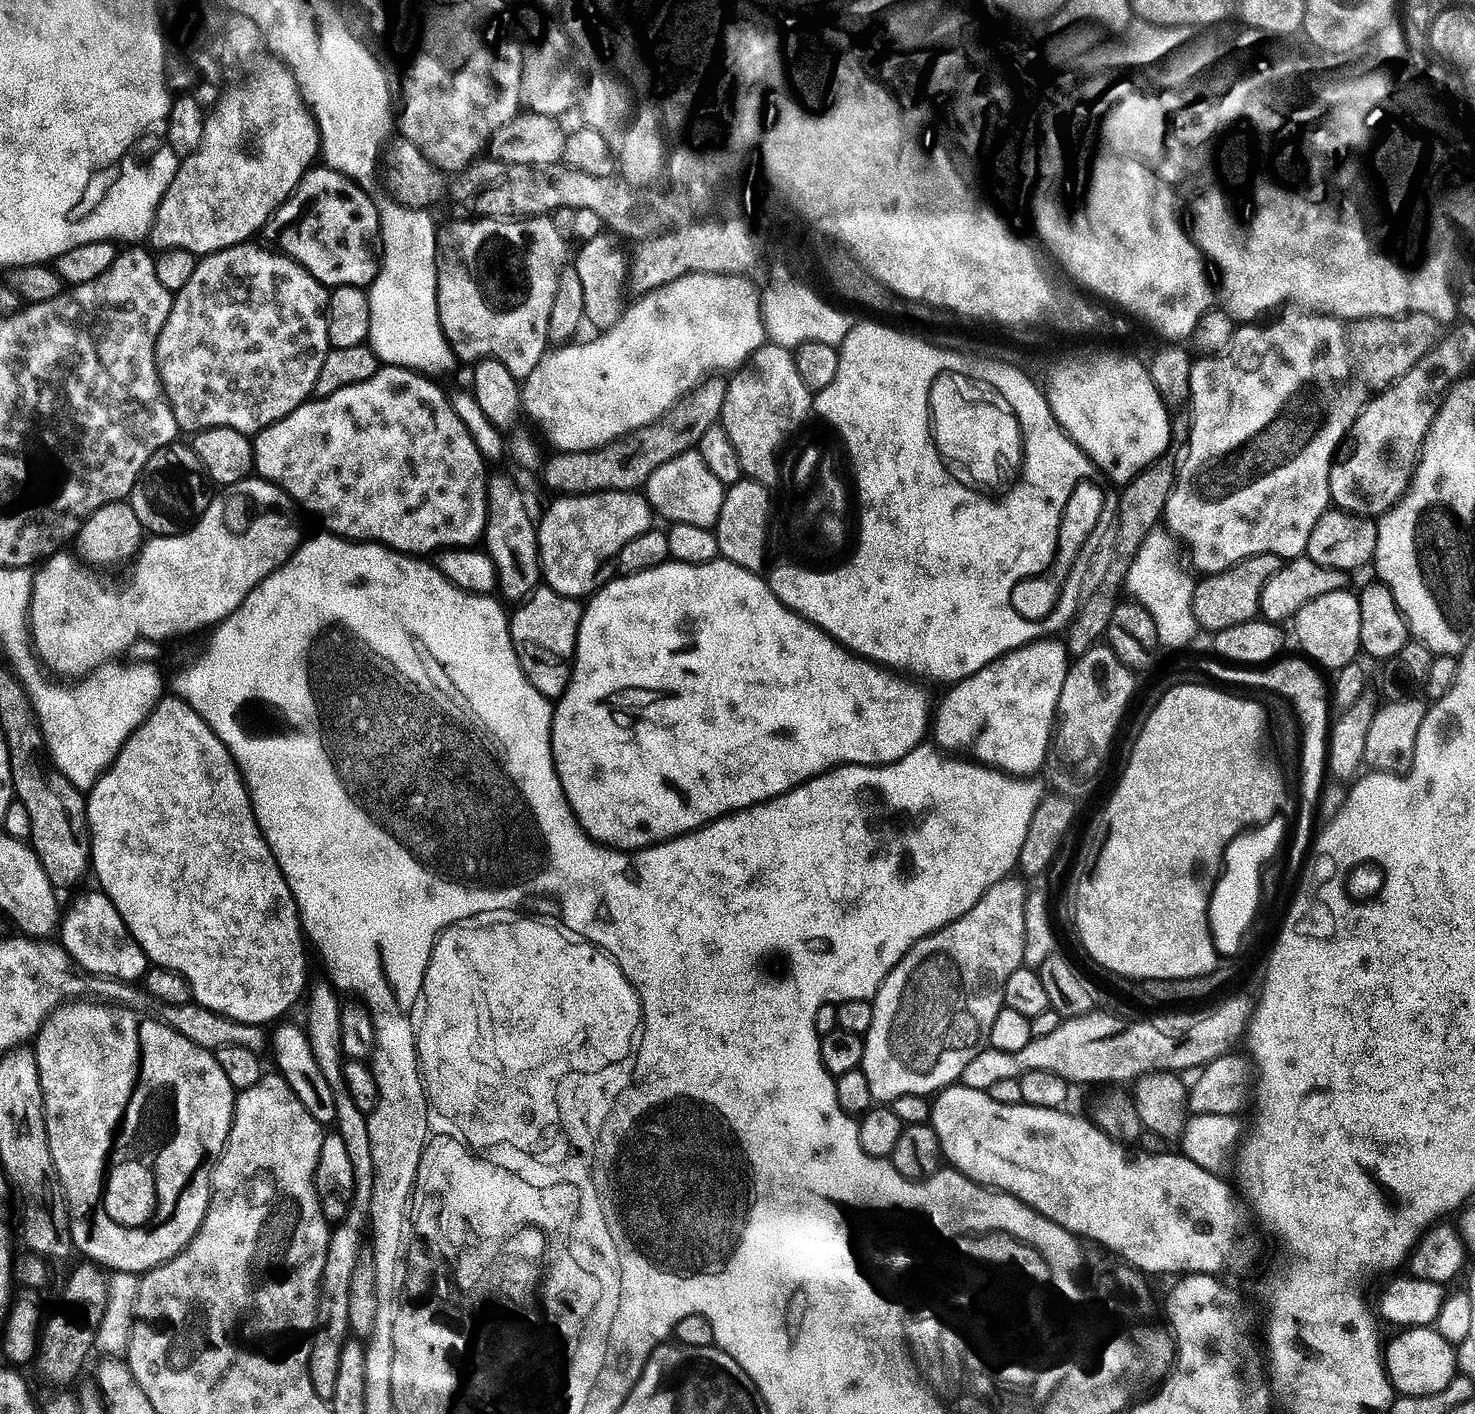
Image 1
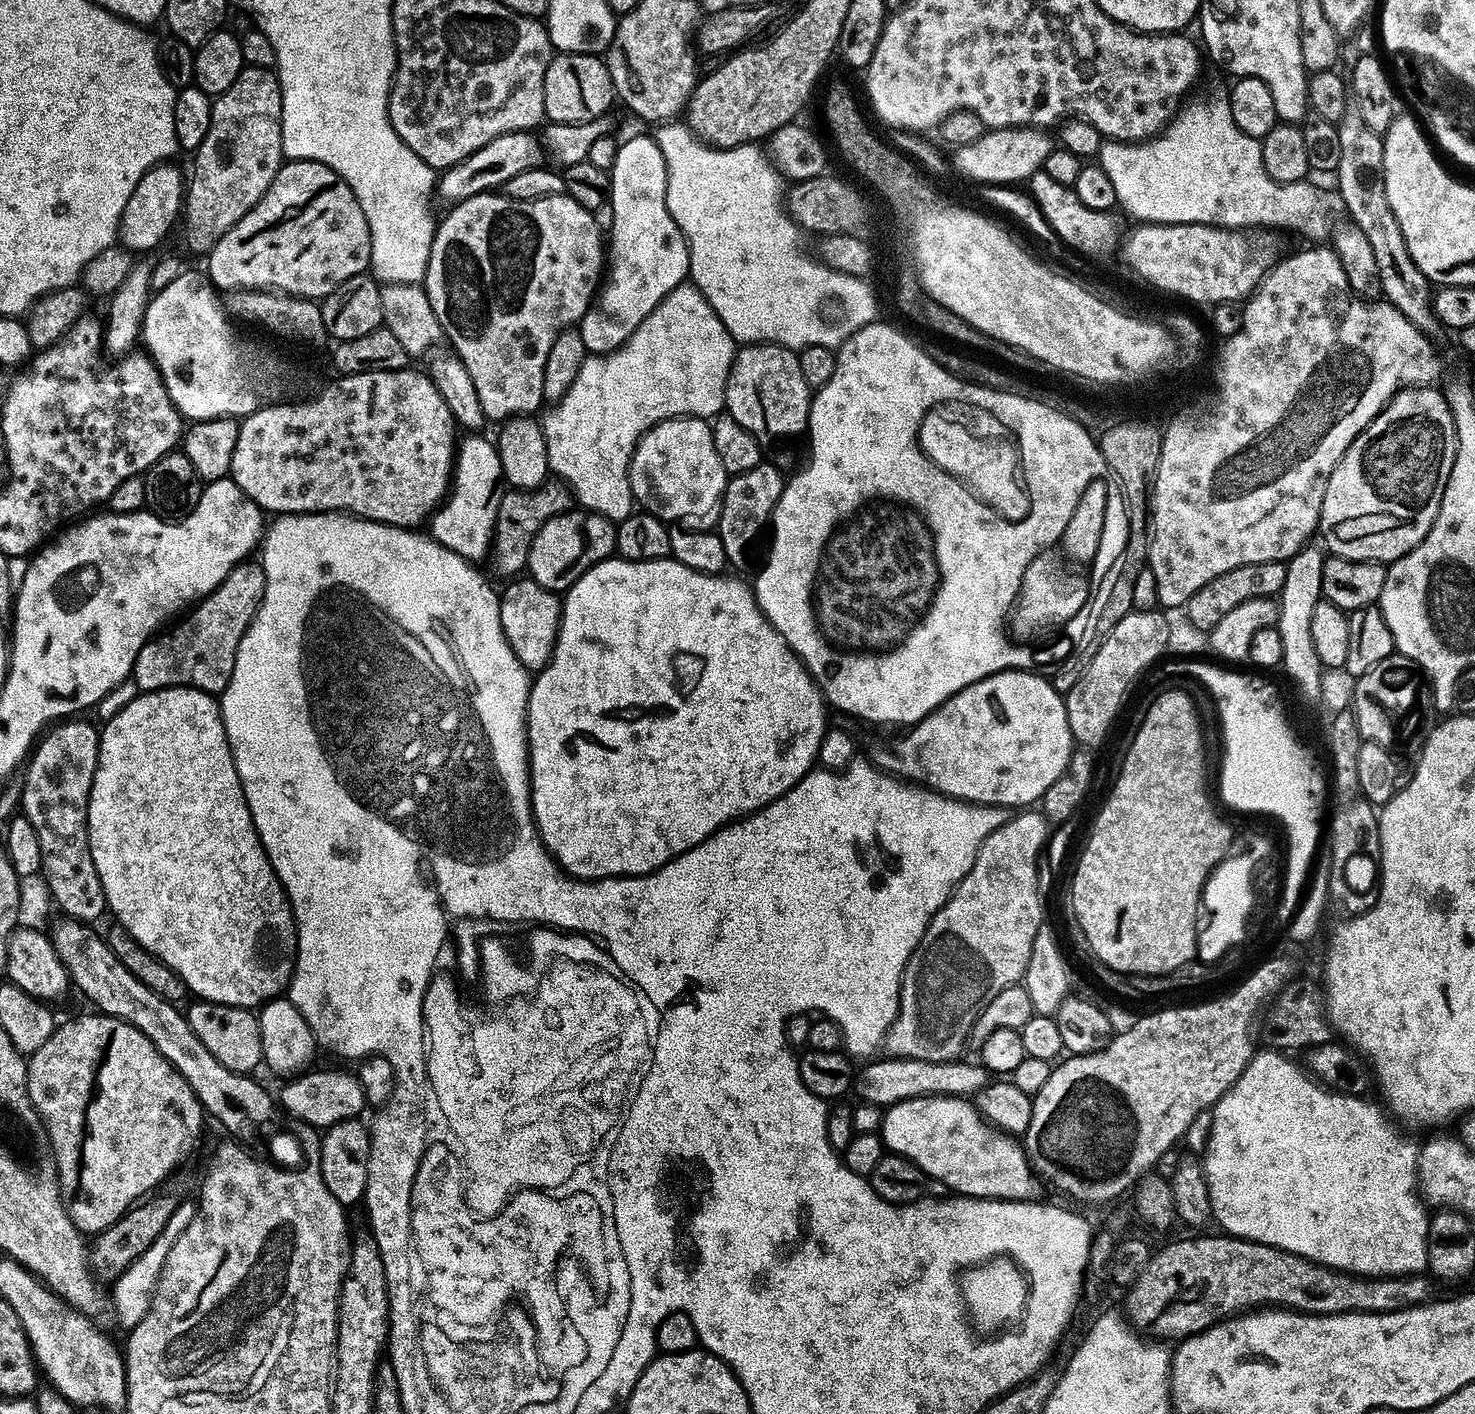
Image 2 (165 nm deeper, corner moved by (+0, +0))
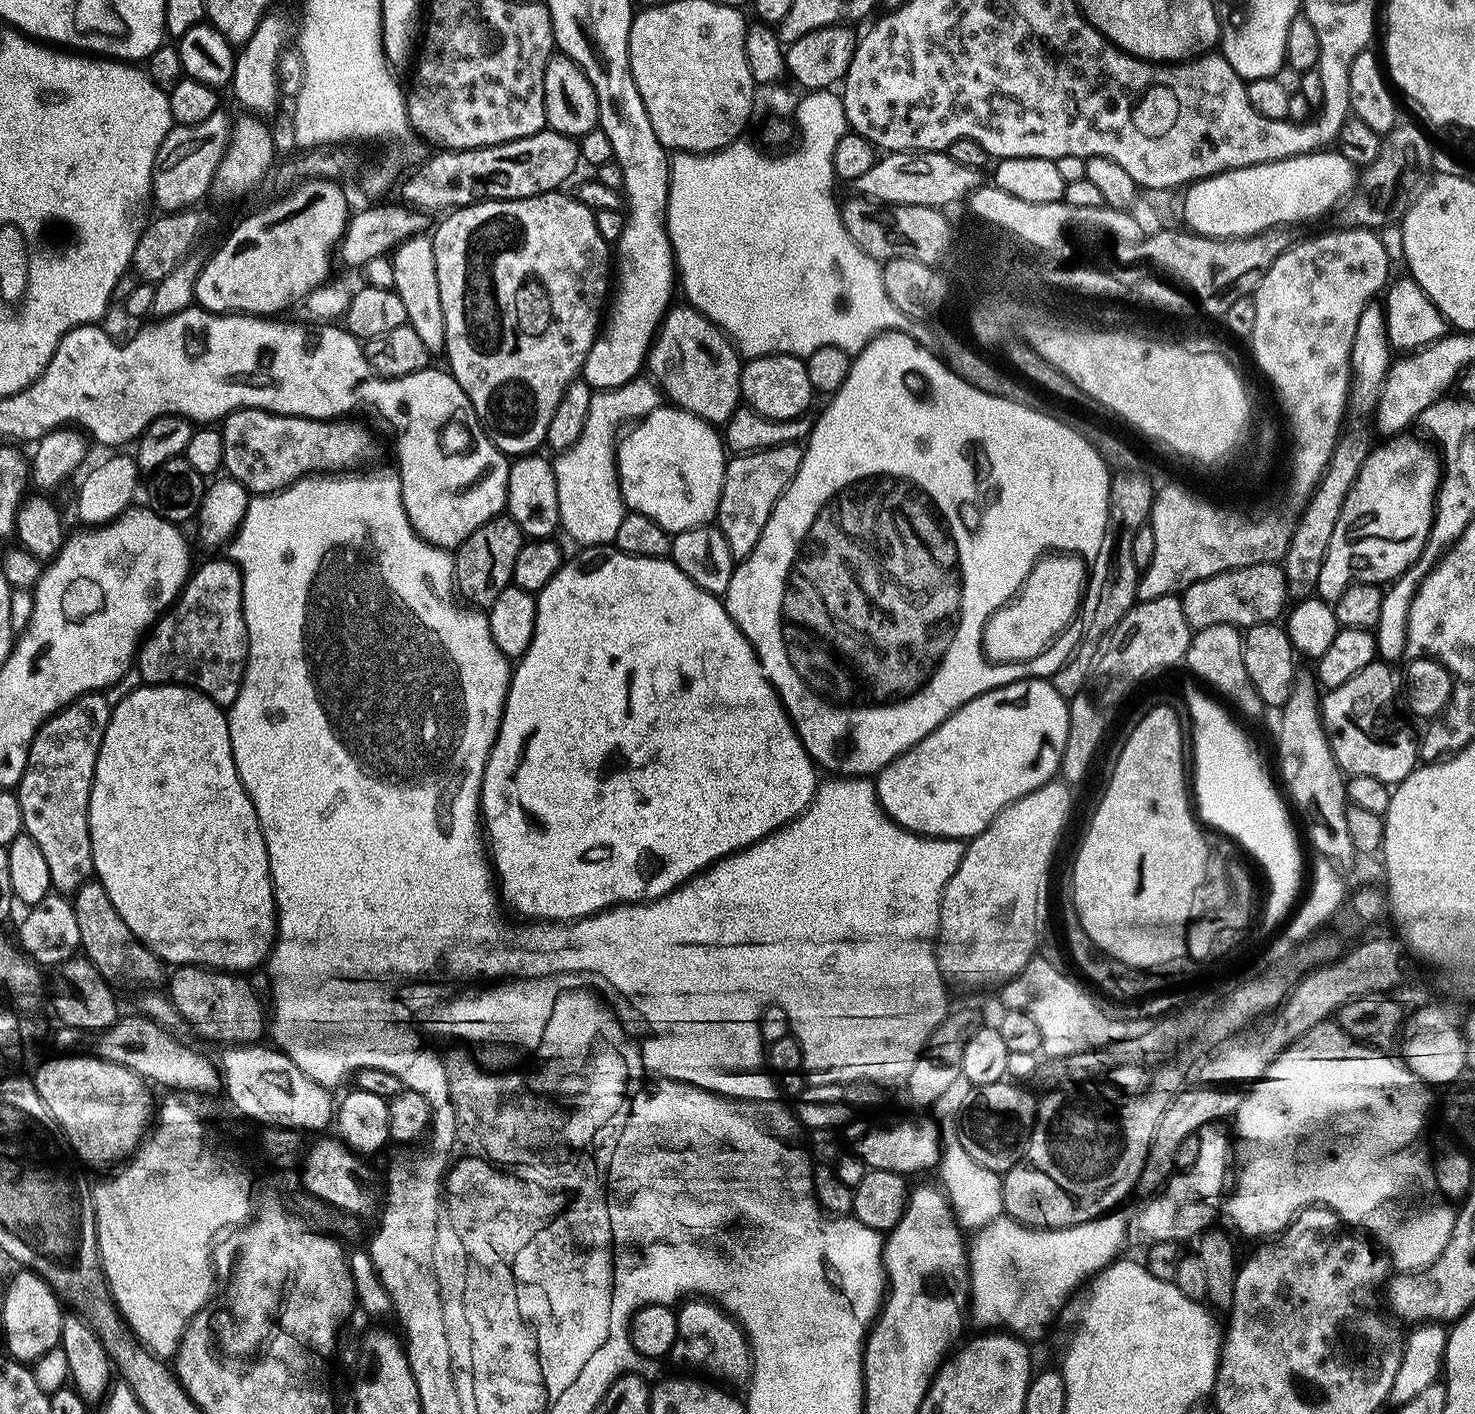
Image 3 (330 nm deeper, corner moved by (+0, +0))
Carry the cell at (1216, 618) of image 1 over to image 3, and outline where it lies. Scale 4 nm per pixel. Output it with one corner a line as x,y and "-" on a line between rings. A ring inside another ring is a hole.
1279,563
1255,564
1249,568
1230,570
1202,582
1194,582
1194,586
1182,593
1180,601
1193,633
1209,630
1212,626
1247,630
1274,624
1285,615
1290,604
1287,574

